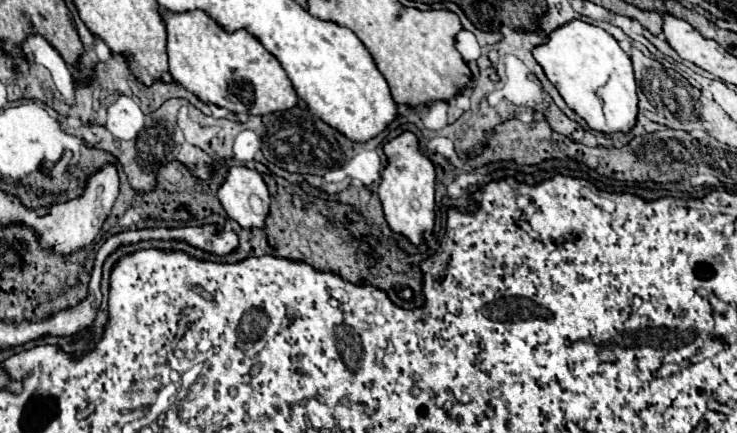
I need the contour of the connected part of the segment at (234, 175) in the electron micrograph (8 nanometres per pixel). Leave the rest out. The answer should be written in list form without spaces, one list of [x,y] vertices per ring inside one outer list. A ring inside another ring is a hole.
[[[245,166],[229,168],[227,180],[223,182],[217,194],[227,216],[233,218],[241,228],[265,228],[271,198],[257,170]]]

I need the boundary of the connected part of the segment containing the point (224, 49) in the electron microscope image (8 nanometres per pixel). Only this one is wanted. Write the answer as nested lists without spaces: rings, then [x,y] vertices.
[[[163,10],[163,14],[169,34],[169,72],[175,82],[193,92],[201,102],[249,116],[267,116],[297,106],[299,98],[283,66],[247,30],[229,34],[201,10],[185,14],[169,14]]]

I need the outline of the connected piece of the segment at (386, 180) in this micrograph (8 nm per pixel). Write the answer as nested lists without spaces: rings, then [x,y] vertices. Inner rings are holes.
[[[403,132],[395,140],[387,142],[383,150],[389,158],[379,184],[379,200],[385,220],[391,232],[397,232],[411,244],[421,246],[435,228],[435,168],[429,158],[419,152],[417,138],[411,132]]]

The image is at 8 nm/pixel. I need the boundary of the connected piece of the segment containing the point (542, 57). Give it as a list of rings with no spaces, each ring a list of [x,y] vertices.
[[[573,20],[557,28],[549,40],[533,52],[539,66],[545,70],[551,84],[559,90],[565,104],[587,122],[591,130],[613,134],[627,134],[633,130],[639,114],[637,82],[629,56],[621,50],[617,40],[603,28]]]

